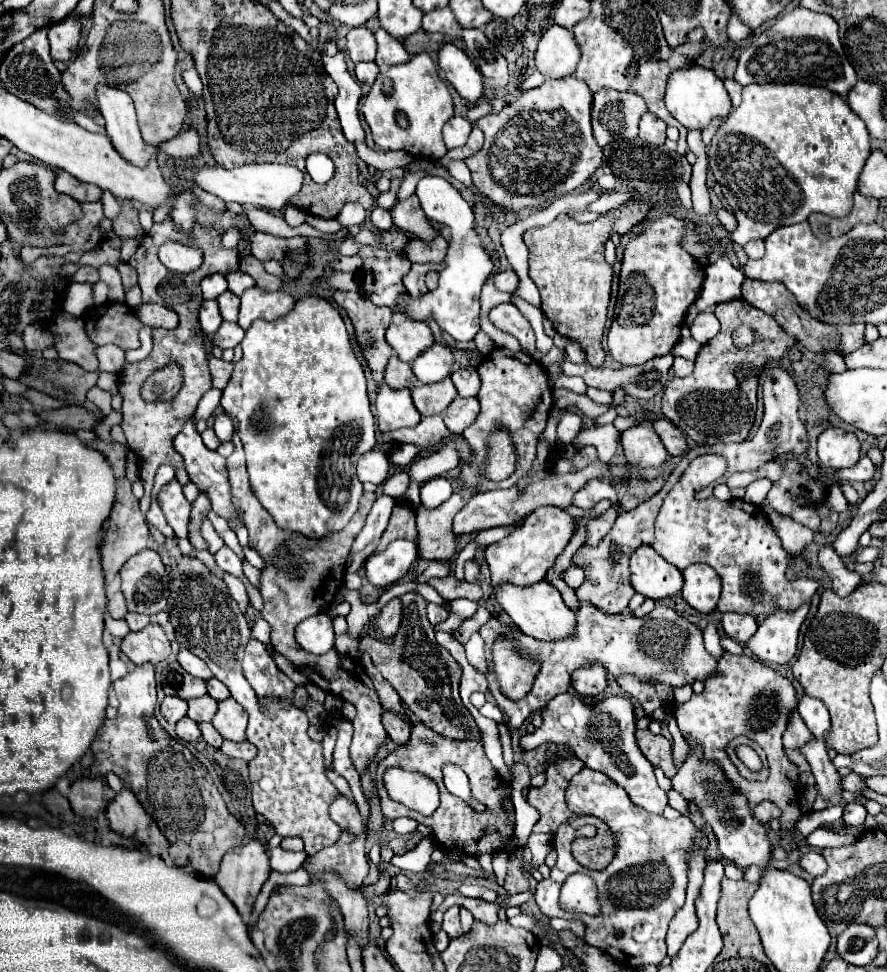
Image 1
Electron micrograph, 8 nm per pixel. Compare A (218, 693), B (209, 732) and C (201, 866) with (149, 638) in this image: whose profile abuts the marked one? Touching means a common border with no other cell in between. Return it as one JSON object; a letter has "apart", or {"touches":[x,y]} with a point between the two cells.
{"A":"apart","B":"apart","C":{"touches":[144,663]}}

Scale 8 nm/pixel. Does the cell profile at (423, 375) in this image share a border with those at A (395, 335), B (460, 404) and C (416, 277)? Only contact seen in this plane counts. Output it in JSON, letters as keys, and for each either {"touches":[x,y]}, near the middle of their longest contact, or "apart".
{"A":{"touches":[421,353]},"B":"apart","C":"apart"}

